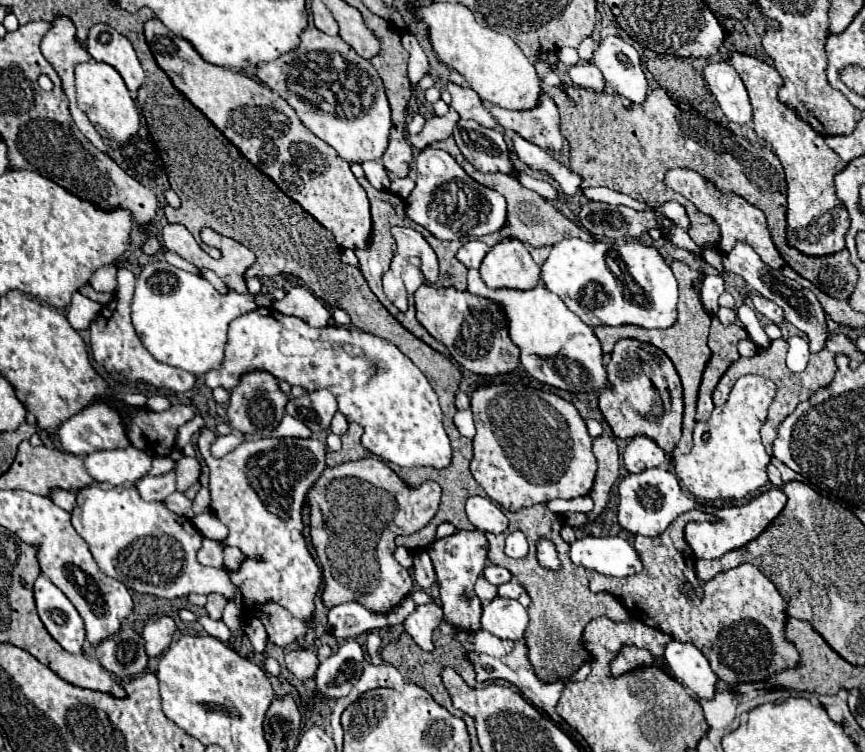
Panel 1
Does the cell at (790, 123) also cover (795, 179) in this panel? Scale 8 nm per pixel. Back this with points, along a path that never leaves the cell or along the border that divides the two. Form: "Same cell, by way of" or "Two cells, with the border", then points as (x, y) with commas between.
Same cell, by way of (789, 153)

